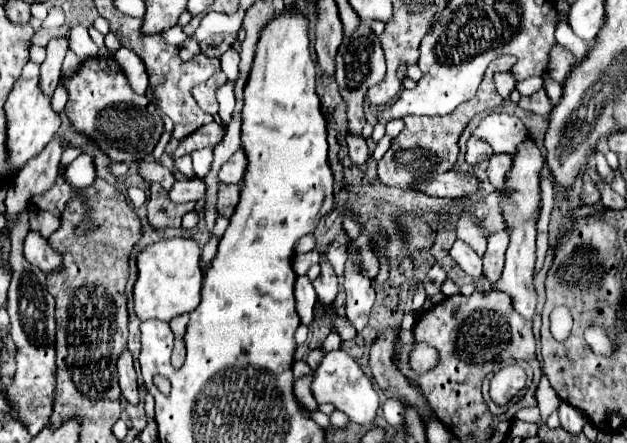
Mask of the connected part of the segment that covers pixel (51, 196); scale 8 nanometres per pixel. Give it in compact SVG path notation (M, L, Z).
M63 170L57 176L57 182L51 190L47 190L45 194L33 196L33 204L41 210L47 210L51 214L55 214L57 218L61 218L63 214L63 206L67 204L67 198L71 198L71 190L75 190L71 184L67 184L63 180Z

